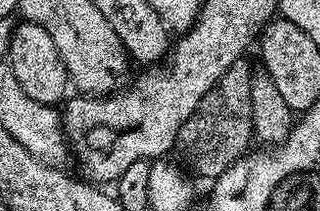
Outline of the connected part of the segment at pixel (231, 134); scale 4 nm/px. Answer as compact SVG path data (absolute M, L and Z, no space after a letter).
M241 58L226 69L211 87L209 93L202 97L194 113L186 119L176 138L176 151L179 152L181 162L191 171L196 171L200 176L210 180L220 177L237 159L246 152L249 143L252 143L253 109L251 108L251 86L254 74L247 62L247 58Z

